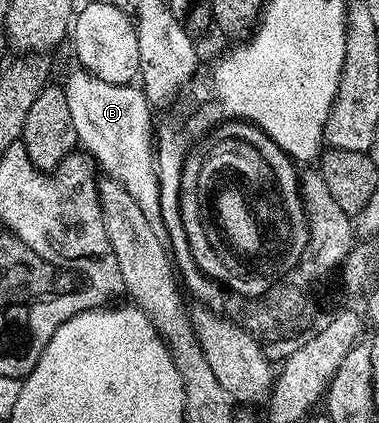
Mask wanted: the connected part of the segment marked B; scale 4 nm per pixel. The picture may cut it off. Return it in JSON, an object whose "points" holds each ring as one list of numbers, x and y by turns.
{"points":[[84,68,74,70,62,87,66,103,70,106,70,122,74,122,79,147,87,152,109,177,120,181,121,186,138,202,138,210,146,214,151,224,159,225,162,186,156,177,156,153,154,151,153,105,144,95,143,87,135,83,115,84,102,82]]}

